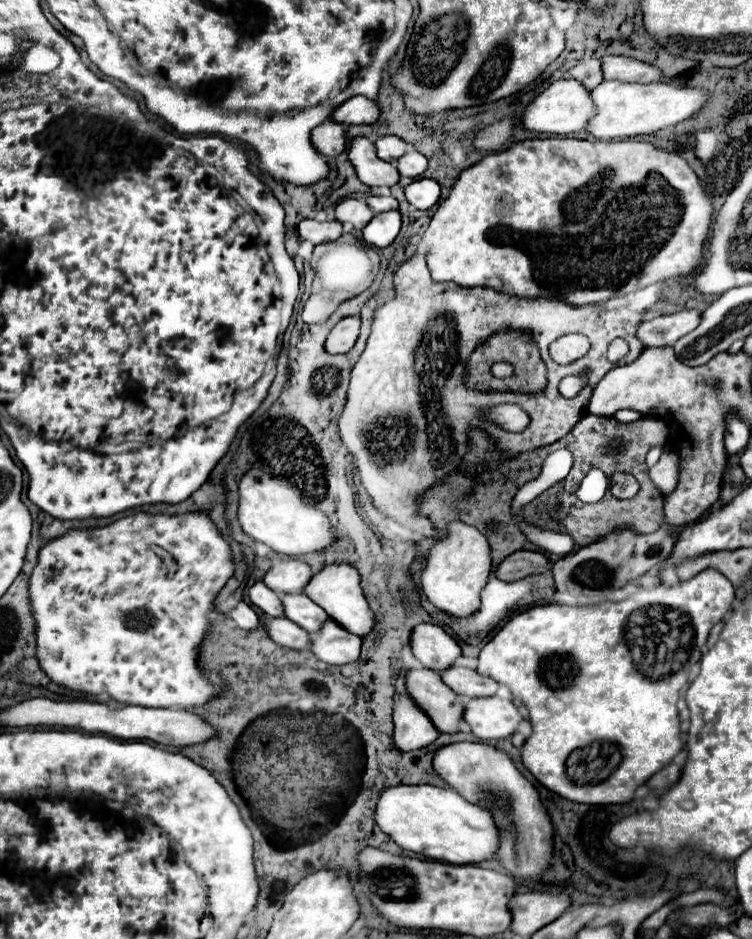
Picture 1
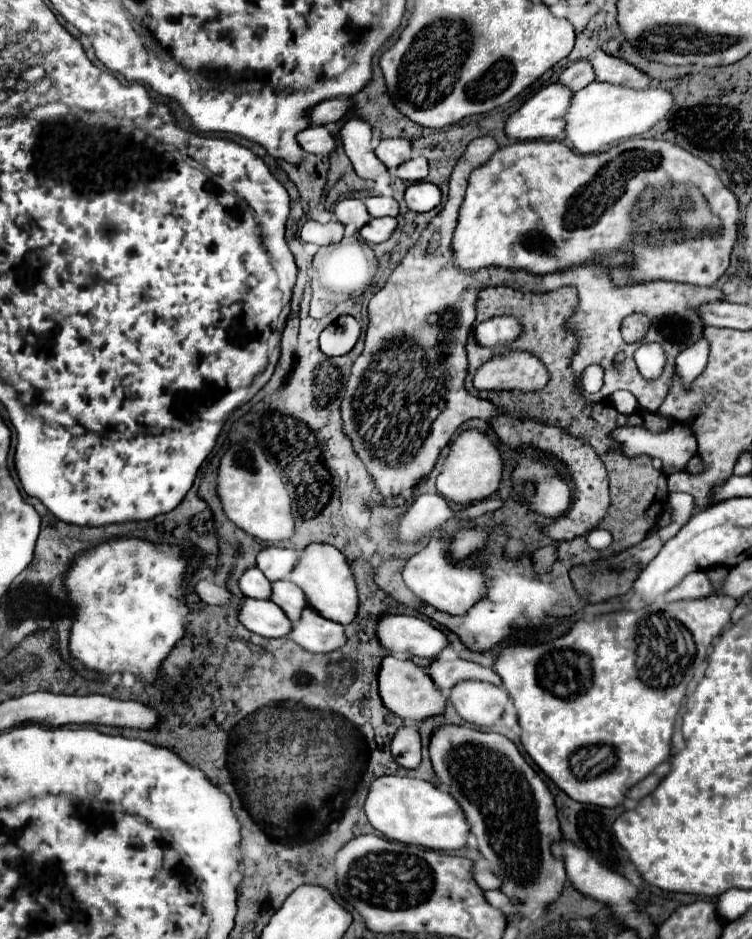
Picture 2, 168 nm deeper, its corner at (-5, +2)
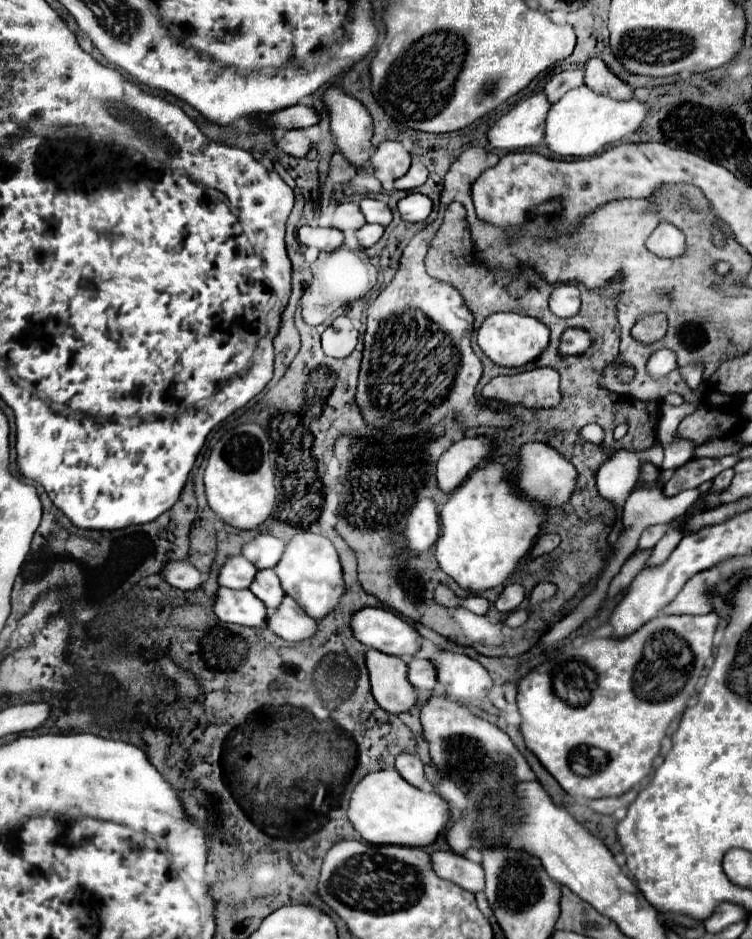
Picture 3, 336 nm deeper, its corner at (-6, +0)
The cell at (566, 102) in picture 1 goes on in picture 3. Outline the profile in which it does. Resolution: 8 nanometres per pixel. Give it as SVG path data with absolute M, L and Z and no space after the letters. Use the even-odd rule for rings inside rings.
M535 93L507 111L487 133L495 149L519 151L545 139L545 117L551 109L547 95Z

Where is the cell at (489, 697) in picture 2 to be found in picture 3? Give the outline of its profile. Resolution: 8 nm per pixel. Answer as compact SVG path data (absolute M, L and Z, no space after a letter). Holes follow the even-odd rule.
M449 651L435 653L431 661L437 665L437 679L449 697L461 703L483 703L489 697L493 681L477 661Z

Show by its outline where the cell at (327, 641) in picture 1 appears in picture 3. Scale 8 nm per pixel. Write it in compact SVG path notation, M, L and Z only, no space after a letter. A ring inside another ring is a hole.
M285 597L283 605L271 611L271 617L267 619L267 627L273 633L277 633L281 639L291 643L309 641L317 633L317 621L311 619L291 597Z

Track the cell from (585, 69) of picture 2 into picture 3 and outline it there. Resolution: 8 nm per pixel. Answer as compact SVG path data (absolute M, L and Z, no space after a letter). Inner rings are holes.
M571 69L571 71L561 71L551 77L551 81L545 85L545 95L549 97L551 103L557 103L569 89L575 89L583 85L585 71L583 69Z

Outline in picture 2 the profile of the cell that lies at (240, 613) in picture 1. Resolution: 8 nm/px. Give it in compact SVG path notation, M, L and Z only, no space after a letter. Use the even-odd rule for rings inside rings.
M200 579L200 581L196 583L194 591L196 591L196 595L198 595L204 603L208 603L208 605L224 605L224 603L230 601L228 591L226 591L224 587L214 585L214 583L208 581L208 579Z

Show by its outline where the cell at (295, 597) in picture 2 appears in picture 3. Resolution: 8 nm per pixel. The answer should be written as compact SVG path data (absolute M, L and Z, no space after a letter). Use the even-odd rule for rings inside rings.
M271 569L257 573L257 577L251 585L251 591L255 593L255 597L259 597L267 605L267 609L277 609L281 605L283 597L287 595L281 587L279 577Z

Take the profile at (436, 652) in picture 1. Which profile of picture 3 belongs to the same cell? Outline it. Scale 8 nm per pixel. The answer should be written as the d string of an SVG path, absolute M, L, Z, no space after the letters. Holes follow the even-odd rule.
M365 607L351 619L355 639L387 655L417 655L421 649L419 631L393 611Z

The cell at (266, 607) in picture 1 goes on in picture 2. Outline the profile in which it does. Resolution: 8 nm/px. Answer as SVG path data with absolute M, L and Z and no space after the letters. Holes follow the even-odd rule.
M258 567L246 569L242 573L242 577L238 579L238 587L246 597L254 597L254 599L268 599L270 597L270 583Z

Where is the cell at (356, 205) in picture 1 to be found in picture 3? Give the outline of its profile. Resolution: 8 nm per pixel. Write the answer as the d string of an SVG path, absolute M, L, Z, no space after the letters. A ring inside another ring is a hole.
M349 201L349 203L341 203L335 209L333 215L333 227L341 229L341 231L351 231L351 229L361 229L365 225L365 215L359 209L359 203Z

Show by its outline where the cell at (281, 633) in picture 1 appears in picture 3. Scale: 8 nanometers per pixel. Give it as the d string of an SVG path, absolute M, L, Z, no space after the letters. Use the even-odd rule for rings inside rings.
M221 587L215 601L215 613L225 623L245 627L267 627L267 607L251 591L231 591Z

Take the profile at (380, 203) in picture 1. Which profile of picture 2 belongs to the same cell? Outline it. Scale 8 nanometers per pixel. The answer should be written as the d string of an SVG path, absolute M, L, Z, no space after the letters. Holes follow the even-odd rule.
M370 197L364 201L372 217L396 217L398 203L392 197Z

